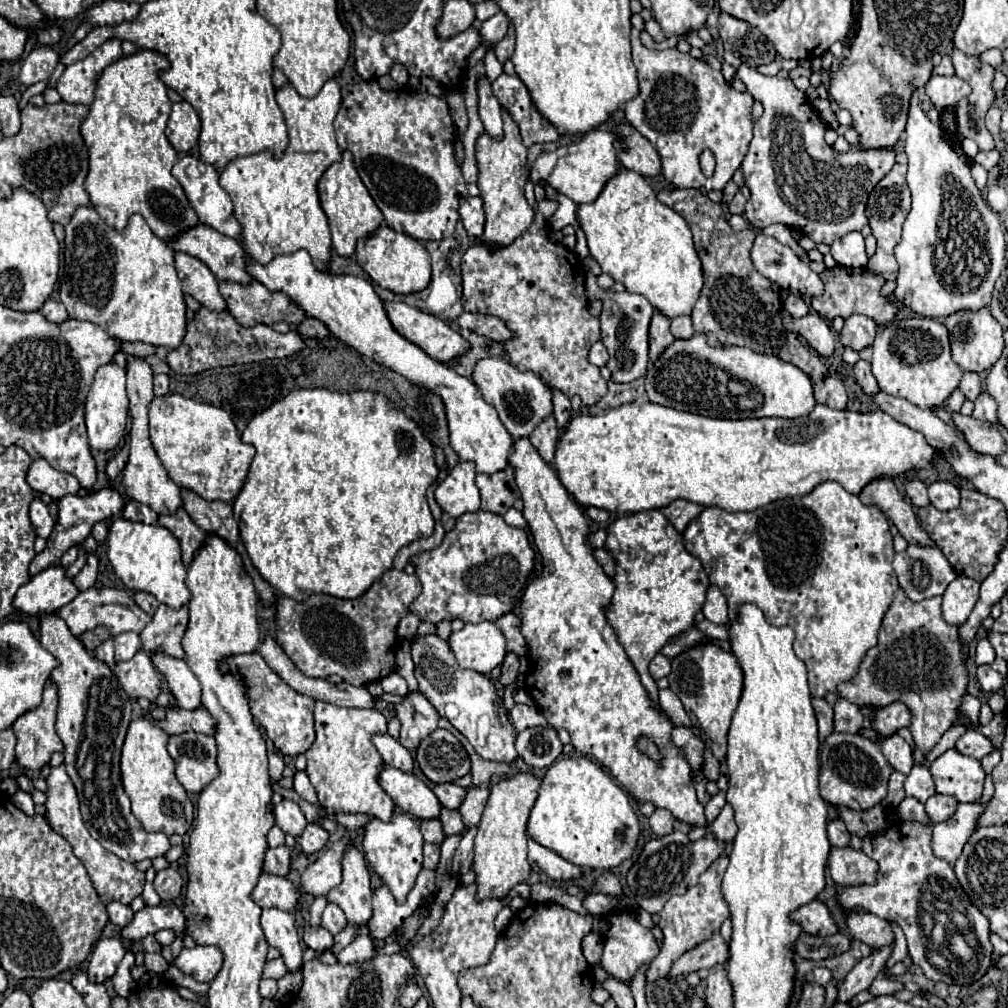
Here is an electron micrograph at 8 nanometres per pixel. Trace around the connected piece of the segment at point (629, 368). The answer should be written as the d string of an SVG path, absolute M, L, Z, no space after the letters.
M592 272L586 274L584 292L590 302L592 300L602 302L602 316L600 316L602 342L610 354L610 360L606 366L612 374L612 382L624 384L624 382L634 382L636 378L642 378L646 374L646 366L648 366L648 326L650 326L650 318L652 318L652 310L654 310L650 306L650 302L640 294L630 294L630 292L616 294L612 290L600 288L596 282L596 276Z

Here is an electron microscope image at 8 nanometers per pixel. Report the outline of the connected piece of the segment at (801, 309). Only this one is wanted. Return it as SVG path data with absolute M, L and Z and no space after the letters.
M788 296L788 300L786 300L786 310L794 316L794 318L802 318L802 316L806 316L808 314L808 306L804 304L804 300L800 298L800 296Z

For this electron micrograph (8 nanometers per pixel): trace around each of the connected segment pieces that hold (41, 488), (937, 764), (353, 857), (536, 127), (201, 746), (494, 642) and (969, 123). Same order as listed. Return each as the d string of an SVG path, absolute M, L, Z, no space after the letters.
M38 458L30 464L26 482L32 486L32 490L48 494L54 500L60 500L66 494L78 494L80 490L80 484L72 474L52 468L44 458Z
M954 748L930 764L936 792L954 796L958 802L976 802L984 788L984 770L976 758L958 754Z
M348 844L342 858L342 884L328 892L328 902L338 904L348 922L362 926L372 916L372 890L370 890L370 868L364 854Z
M502 72L492 82L492 92L518 124L524 146L560 140L560 132L538 112L528 88L518 76L508 76Z
M194 732L170 736L168 752L176 762L176 778L188 794L200 794L220 774L216 748L212 736Z
M494 622L466 624L460 632L452 632L448 644L462 668L488 674L500 666L506 656L506 642Z
M958 48L952 50L950 54L952 58L952 64L954 64L954 70L956 70L956 76L960 76L962 80L966 80L970 86L972 86L972 94L962 98L962 102L958 102L958 108L956 108L956 122L958 122L958 132L962 136L968 136L972 140L978 142L980 150L992 150L995 148L994 139L992 134L986 130L984 126L984 114L988 112L988 108L992 106L994 102L994 88L992 88L992 80L994 80L994 68L992 66L986 66L982 64L978 58L970 58L966 54L962 54Z

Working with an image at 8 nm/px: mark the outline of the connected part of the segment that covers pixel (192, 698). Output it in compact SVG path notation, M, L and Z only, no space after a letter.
M160 650L154 652L154 666L166 678L176 704L184 710L196 710L202 704L202 688L194 672L188 668L184 660L172 658L162 654Z

